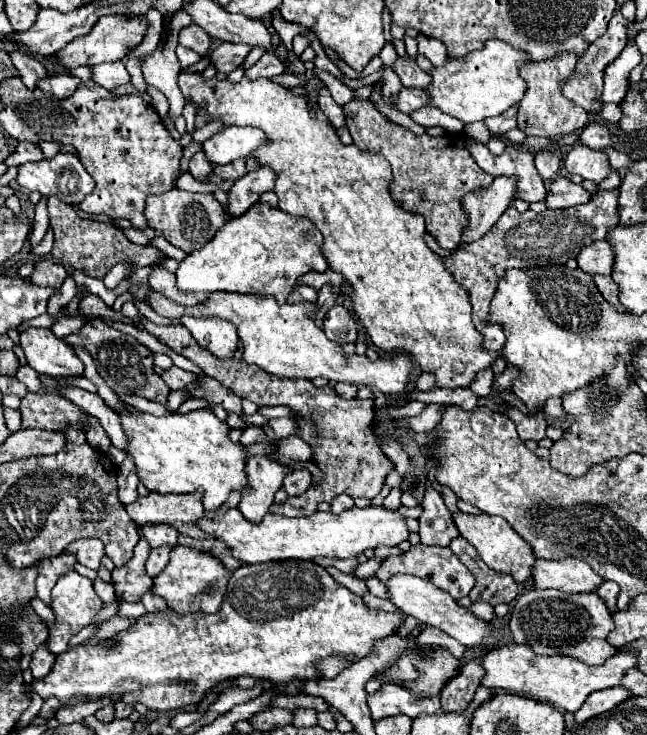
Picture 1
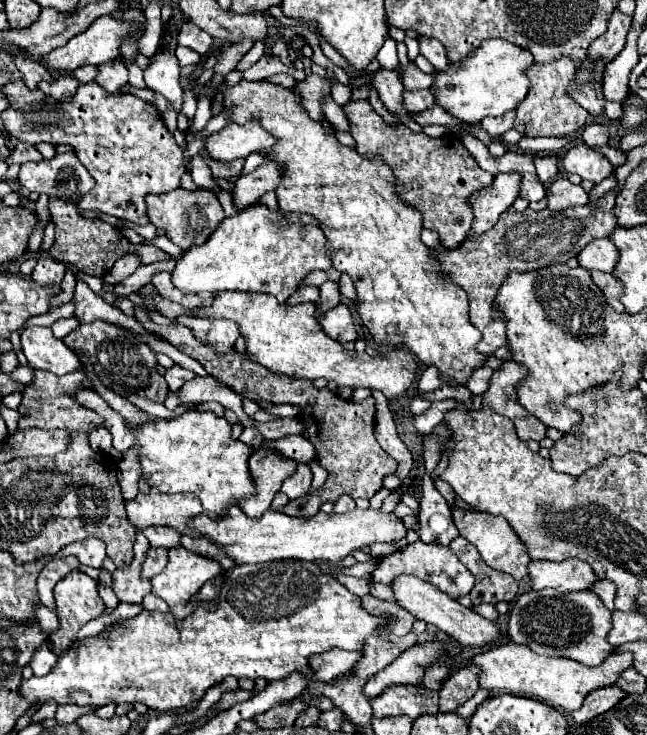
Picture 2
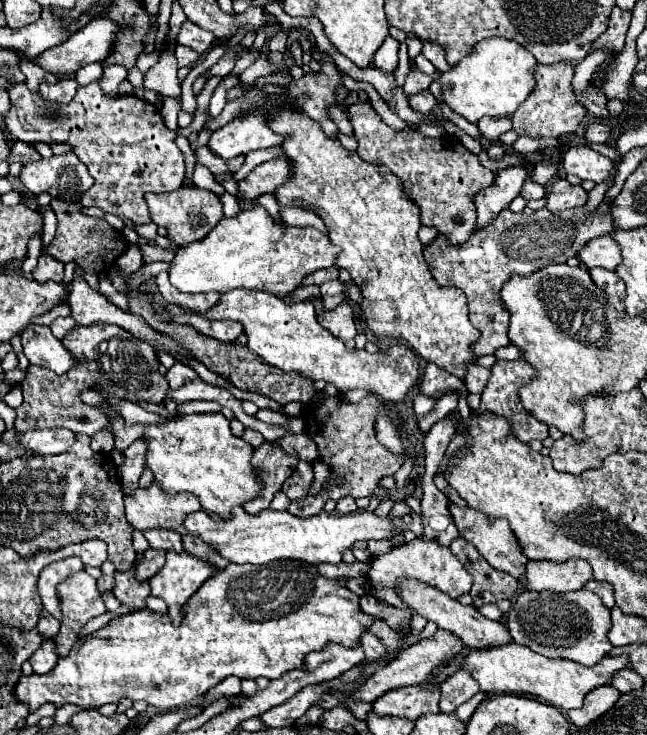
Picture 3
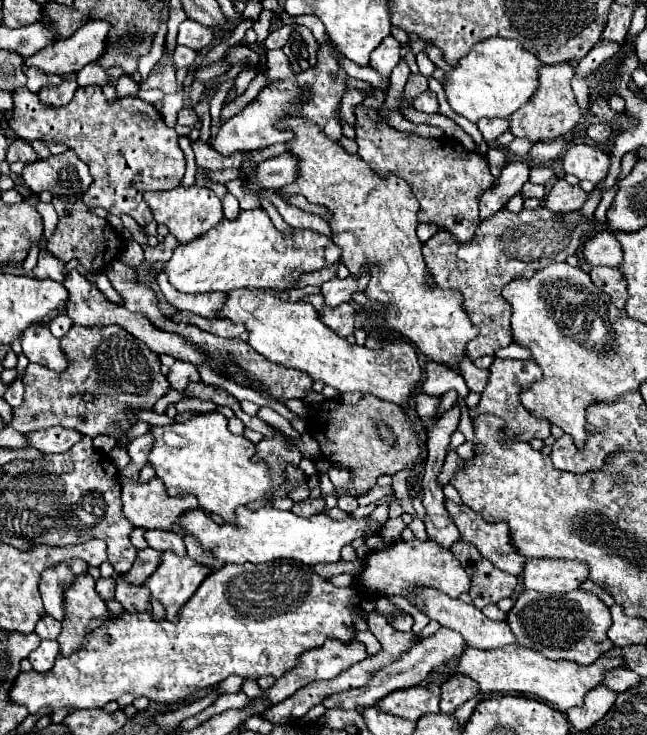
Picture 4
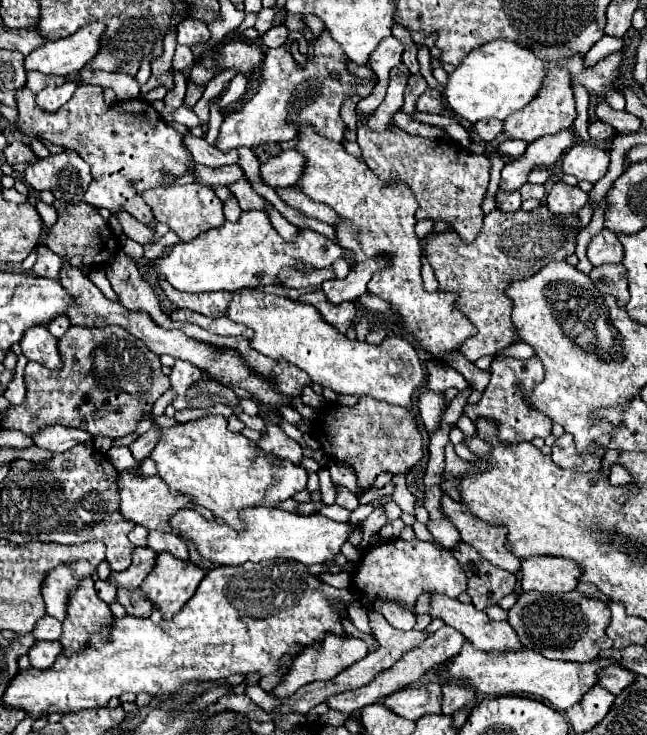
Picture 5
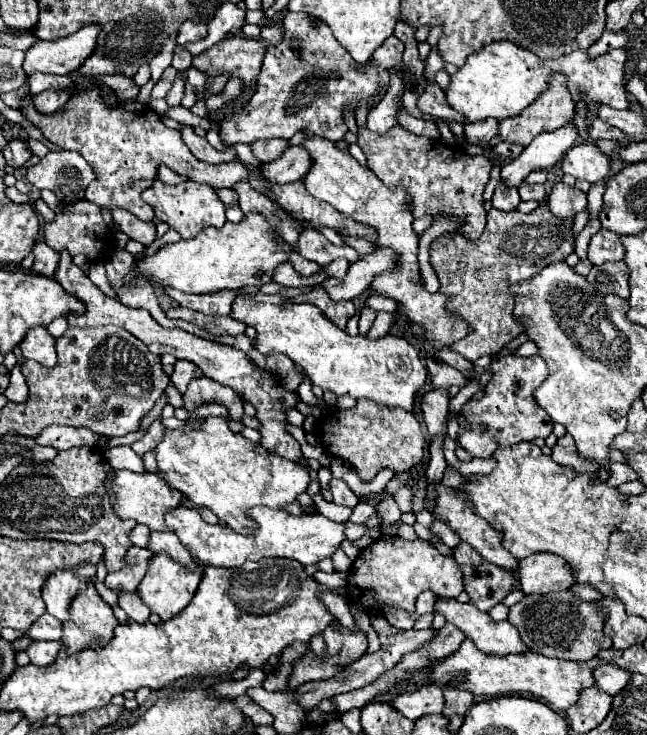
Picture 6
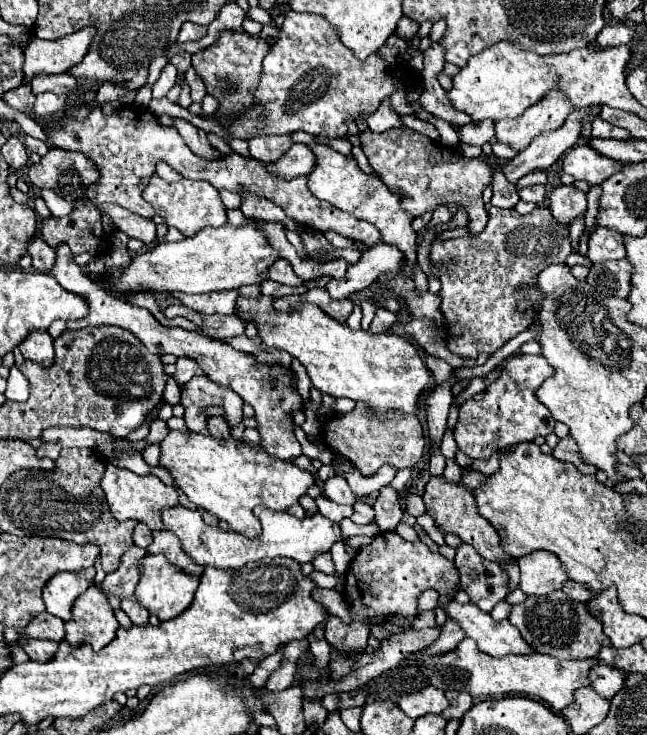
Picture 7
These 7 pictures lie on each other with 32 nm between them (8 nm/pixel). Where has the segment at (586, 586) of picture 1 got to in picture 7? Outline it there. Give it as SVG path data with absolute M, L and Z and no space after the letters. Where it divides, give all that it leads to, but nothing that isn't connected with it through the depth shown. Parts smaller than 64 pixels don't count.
M544 550L522 556L518 560L518 566L522 572L520 590L526 596L544 596L552 590L560 590L562 584L568 580L558 556Z

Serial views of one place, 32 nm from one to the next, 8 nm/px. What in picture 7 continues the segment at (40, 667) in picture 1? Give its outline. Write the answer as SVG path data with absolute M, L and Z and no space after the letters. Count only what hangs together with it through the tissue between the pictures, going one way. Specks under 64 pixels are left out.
M18 638L18 642L22 644L24 652L30 656L30 660L50 660L58 649L59 642L53 640L36 640L36 638Z

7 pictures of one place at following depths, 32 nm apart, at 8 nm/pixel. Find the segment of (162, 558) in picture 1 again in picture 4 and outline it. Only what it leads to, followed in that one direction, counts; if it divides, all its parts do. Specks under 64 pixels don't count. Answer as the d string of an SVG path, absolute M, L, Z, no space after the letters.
M142 548L142 550L138 550L132 568L130 568L126 574L120 574L118 578L122 578L124 582L130 582L130 584L140 586L140 584L156 570L156 566L160 564L160 554L162 554L162 552L152 550L152 548Z

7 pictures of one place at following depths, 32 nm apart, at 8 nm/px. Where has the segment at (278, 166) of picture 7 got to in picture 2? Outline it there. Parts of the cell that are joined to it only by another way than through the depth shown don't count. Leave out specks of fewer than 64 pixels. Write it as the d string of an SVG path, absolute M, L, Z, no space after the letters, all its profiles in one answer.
M260 164L254 172L242 176L236 180L234 188L234 204L238 210L248 208L250 204L256 204L258 198L266 192L272 192L280 184L280 168L276 164Z

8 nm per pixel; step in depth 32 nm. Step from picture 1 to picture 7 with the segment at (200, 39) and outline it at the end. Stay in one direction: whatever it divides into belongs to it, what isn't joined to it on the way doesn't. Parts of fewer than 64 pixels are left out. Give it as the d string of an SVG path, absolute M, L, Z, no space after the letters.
M184 24L180 34L178 34L178 42L186 42L186 40L200 40L206 36L206 26L200 26L200 24Z

